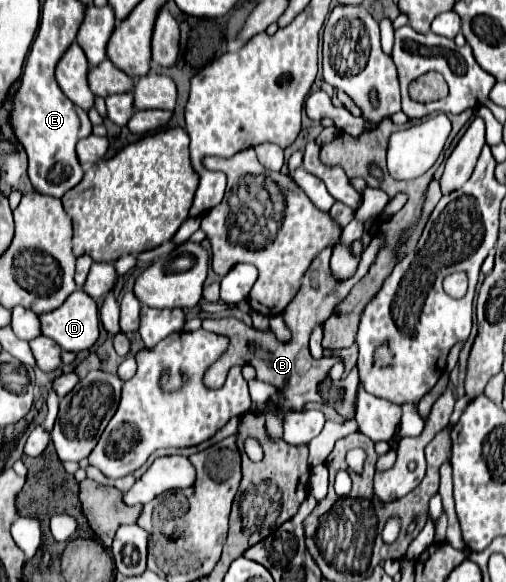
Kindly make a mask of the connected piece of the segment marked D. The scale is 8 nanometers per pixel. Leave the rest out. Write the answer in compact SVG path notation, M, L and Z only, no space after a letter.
M75 290L63 306L41 318L41 330L63 350L89 350L99 338L99 306L83 290Z

